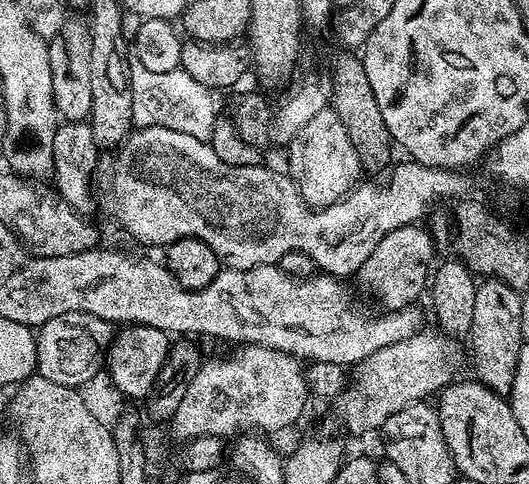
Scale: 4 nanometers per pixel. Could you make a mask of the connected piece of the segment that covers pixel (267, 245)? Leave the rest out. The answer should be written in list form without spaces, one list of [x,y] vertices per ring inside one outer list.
[[[142,127],[133,130],[132,134],[111,152],[112,164],[109,167],[101,166],[98,174],[94,179],[94,191],[98,196],[98,203],[104,206],[104,211],[108,215],[113,215],[134,238],[142,243],[153,243],[154,246],[163,248],[165,245],[178,241],[179,239],[200,239],[206,245],[210,245],[210,249],[214,249],[214,253],[220,259],[221,264],[225,268],[234,271],[249,271],[251,267],[261,267],[267,263],[273,265],[279,264],[282,257],[286,257],[286,253],[294,253],[301,251],[306,253],[306,257],[310,257],[316,262],[317,268],[325,275],[334,275],[337,277],[345,277],[344,275],[355,276],[359,272],[362,261],[366,261],[366,257],[370,257],[370,252],[374,250],[374,245],[378,245],[378,241],[382,241],[382,237],[386,237],[386,233],[390,233],[399,227],[410,227],[421,222],[420,219],[424,215],[424,210],[428,206],[436,203],[439,199],[448,199],[446,201],[455,200],[457,197],[467,196],[468,179],[467,174],[461,173],[456,169],[447,167],[428,167],[425,163],[415,161],[407,161],[408,163],[397,162],[391,168],[392,180],[389,183],[364,183],[352,188],[343,199],[339,199],[337,203],[331,203],[328,207],[311,208],[300,196],[299,189],[296,188],[295,181],[291,175],[283,170],[275,171],[272,167],[261,165],[259,167],[231,167],[227,159],[218,157],[218,153],[214,153],[211,142],[204,142],[196,137],[190,137],[189,133],[178,132],[175,129],[162,127]]]

